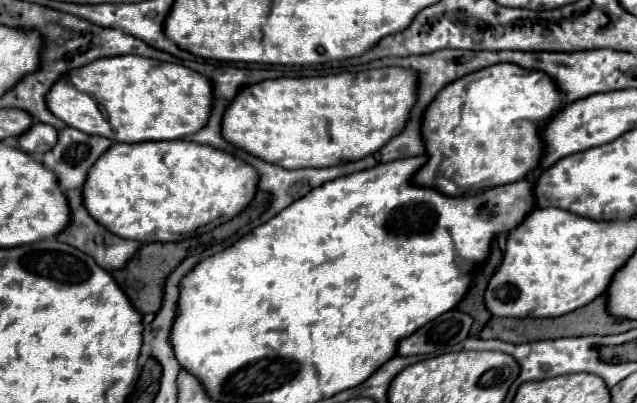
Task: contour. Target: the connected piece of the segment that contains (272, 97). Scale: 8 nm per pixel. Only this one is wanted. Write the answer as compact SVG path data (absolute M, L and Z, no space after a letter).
M387 66L387 68L371 68L371 70L361 70L361 72L341 72L341 74L329 74L329 76L317 76L317 78L277 78L277 80L265 80L253 86L243 88L237 98L229 104L229 110L225 112L225 138L229 138L229 142L233 142L235 146L243 148L245 152L277 164L281 168L287 170L295 170L295 168L327 168L327 166L335 166L341 162L349 162L349 160L361 160L373 152L377 152L385 142L389 142L393 136L401 134L401 130L405 128L407 120L409 120L409 112L417 102L417 74L409 68L397 68L397 66Z

